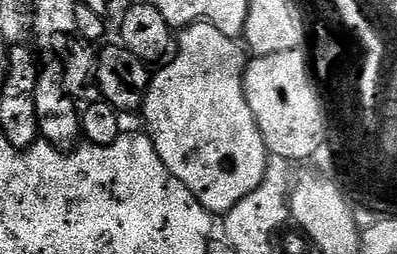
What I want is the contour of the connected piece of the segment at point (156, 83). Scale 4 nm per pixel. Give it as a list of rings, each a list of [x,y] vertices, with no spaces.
[[[200,22],[182,29],[177,36],[177,47],[174,49],[174,52],[176,51],[175,57],[173,57],[173,52],[170,59],[162,65],[164,68],[160,72],[156,71],[152,75],[151,84],[147,87],[147,97],[143,99],[143,107],[141,109],[141,117],[143,116],[144,122],[147,123],[147,128],[145,127],[146,135],[150,136],[153,146],[157,150],[157,154],[161,154],[161,162],[165,162],[168,170],[175,174],[193,192],[202,206],[207,208],[212,214],[226,214],[233,210],[247,195],[253,194],[261,186],[261,182],[265,178],[267,159],[269,157],[265,142],[261,138],[261,130],[253,118],[253,110],[249,110],[249,102],[245,98],[245,86],[243,85],[245,52],[240,45],[239,49],[235,44],[238,43],[232,37],[221,34],[221,30],[217,30],[212,24]]]

